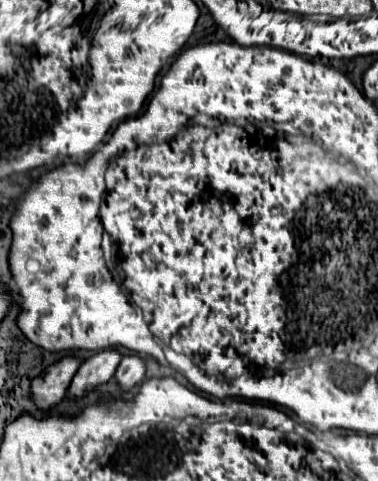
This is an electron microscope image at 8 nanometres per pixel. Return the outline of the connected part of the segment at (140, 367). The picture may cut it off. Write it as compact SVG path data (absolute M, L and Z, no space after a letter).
M138 354L124 356L116 370L116 380L120 382L122 388L132 388L134 384L142 382L144 376L146 376L146 360Z

